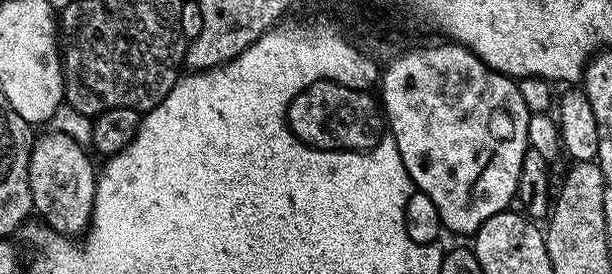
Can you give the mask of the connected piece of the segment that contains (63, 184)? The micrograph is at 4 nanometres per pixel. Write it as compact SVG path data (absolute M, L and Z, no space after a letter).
M47 132L33 139L28 164L28 180L34 201L34 210L41 221L52 230L74 240L90 225L90 213L94 207L96 166L90 163L91 155L83 143L72 136Z

